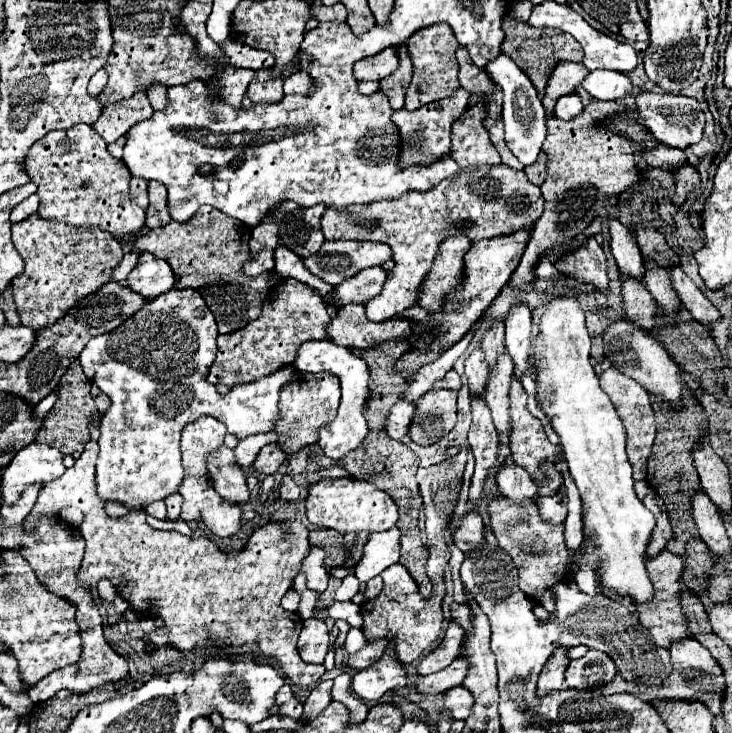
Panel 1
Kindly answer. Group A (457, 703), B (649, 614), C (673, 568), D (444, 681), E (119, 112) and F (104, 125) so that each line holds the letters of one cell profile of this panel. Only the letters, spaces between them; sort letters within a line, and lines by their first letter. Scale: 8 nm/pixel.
A
B C
D
E F

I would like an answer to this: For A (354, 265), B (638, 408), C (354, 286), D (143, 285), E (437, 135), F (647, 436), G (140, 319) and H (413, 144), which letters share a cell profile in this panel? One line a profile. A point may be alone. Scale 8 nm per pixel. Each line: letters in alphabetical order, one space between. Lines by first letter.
A
B F
C
D
E H
G

